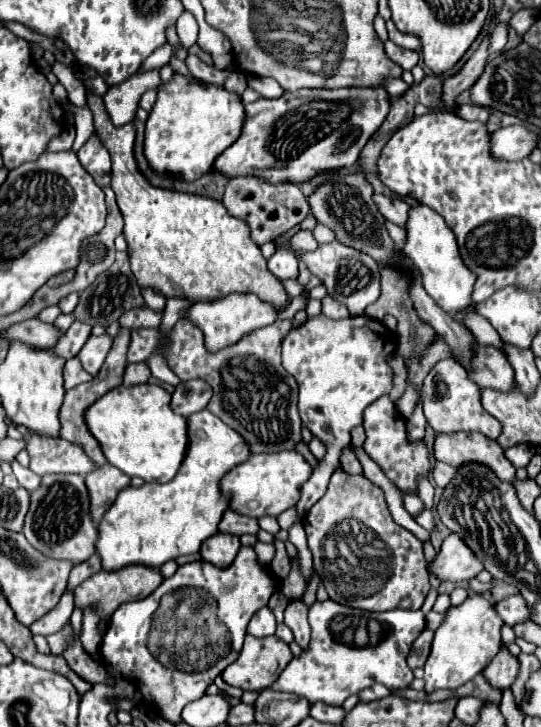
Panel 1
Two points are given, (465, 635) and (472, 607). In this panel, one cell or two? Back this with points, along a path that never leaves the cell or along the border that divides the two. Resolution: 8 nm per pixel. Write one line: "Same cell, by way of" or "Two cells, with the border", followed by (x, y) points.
Same cell, by way of (463, 622)

